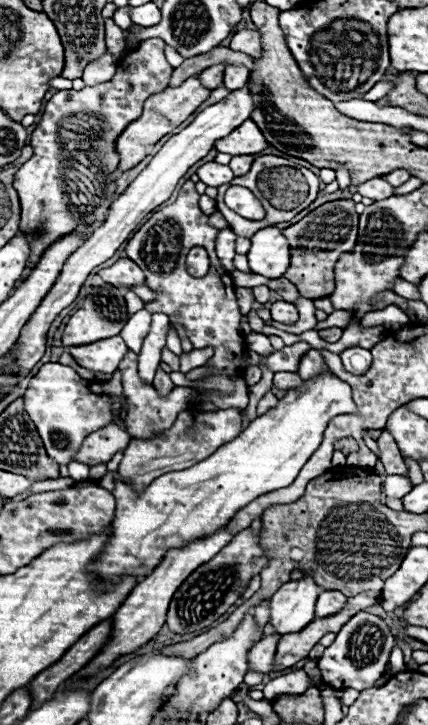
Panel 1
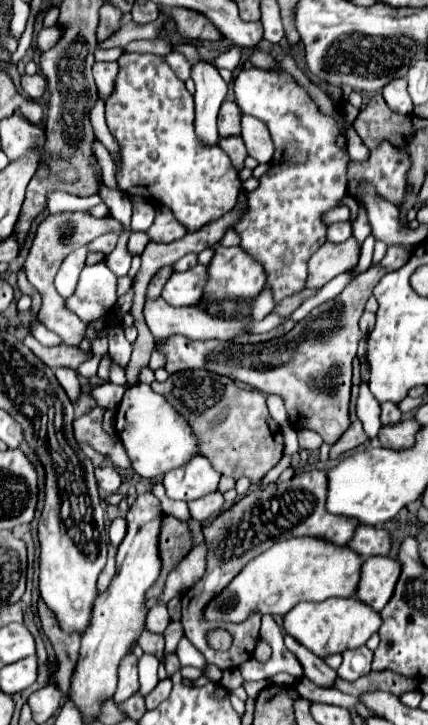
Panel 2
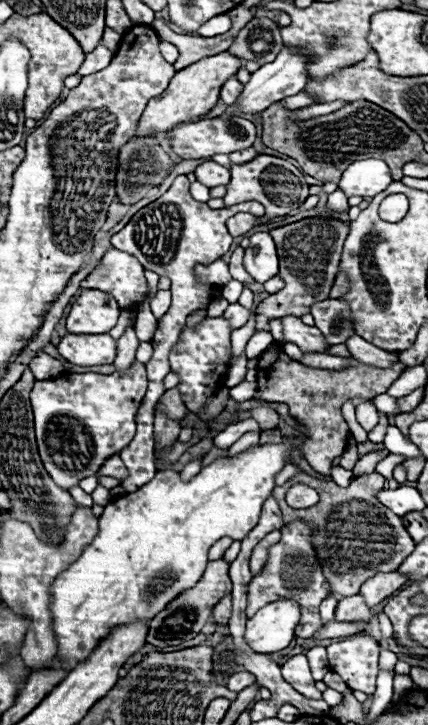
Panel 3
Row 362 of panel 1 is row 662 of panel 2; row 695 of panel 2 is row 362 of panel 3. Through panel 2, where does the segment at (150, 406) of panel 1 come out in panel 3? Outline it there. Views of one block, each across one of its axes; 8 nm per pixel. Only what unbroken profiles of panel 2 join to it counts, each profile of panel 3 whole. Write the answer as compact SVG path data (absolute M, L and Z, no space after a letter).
M128 328L120 338L118 338L118 356L116 356L116 370L126 370L132 366L132 362L136 360L136 350L140 346L140 340L136 338L134 330Z

